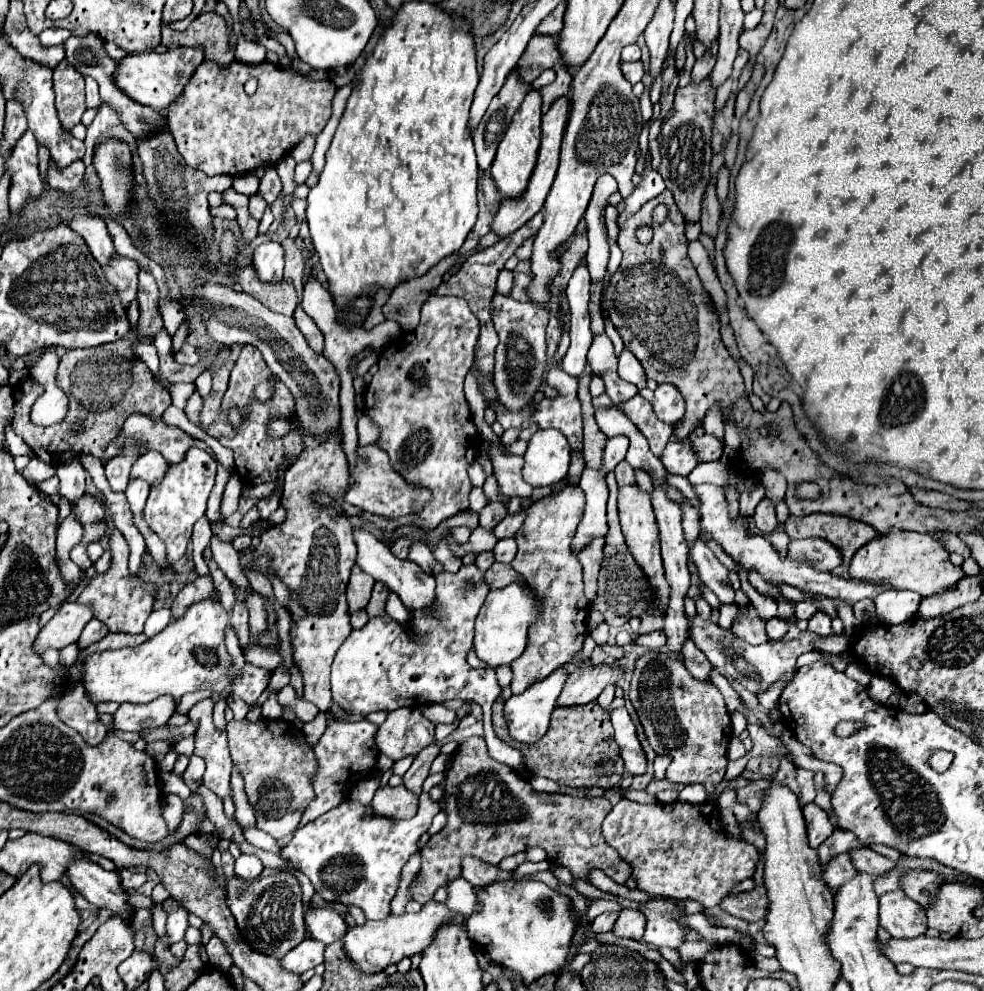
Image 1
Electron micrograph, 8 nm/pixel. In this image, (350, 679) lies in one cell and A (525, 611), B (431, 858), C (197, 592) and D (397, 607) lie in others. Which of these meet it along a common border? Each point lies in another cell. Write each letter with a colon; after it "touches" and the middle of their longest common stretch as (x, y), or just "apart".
A: touches (476, 617)
B: touches (501, 762)
C: apart
D: touches (396, 620)

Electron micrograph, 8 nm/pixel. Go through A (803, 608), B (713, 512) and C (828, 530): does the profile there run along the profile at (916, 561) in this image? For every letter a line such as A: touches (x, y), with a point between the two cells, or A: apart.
A: apart
B: touches (870, 583)
C: touches (860, 547)

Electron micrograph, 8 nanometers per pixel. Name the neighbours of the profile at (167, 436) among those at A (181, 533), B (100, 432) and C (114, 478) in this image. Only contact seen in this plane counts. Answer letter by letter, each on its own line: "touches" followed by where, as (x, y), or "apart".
A: touches (187, 452)
B: touches (124, 423)
C: touches (123, 450)

